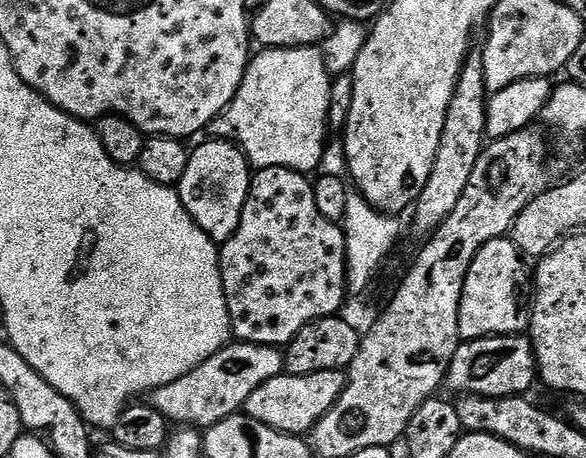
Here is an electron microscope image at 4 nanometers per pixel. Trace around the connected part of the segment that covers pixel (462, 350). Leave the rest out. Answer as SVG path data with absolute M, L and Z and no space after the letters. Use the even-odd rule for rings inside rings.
M511 335L509 337L481 337L475 341L462 341L458 346L456 355L452 359L450 364L450 369L446 373L446 380L444 382L445 388L448 390L451 389L454 392L454 395L466 395L469 394L471 397L521 397L523 395L529 394L531 391L530 388L533 387L534 381L536 385L536 378L538 377L538 361L534 358L534 342L530 340L529 336L526 335Z

